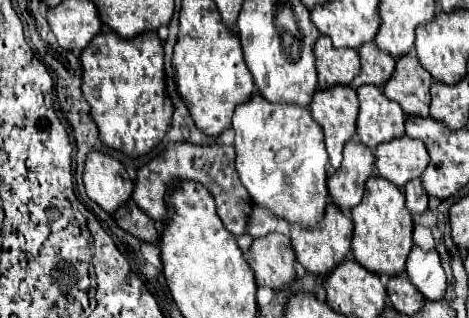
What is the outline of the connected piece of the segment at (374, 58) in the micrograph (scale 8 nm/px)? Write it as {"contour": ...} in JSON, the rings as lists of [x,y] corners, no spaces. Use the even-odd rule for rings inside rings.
{"contour":[[[364,44],[364,48],[358,48],[358,54],[360,54],[362,70],[352,80],[352,84],[350,84],[352,88],[360,88],[364,84],[384,86],[392,78],[396,60],[392,56],[388,56],[386,52],[380,52],[376,48],[376,44]]]}

